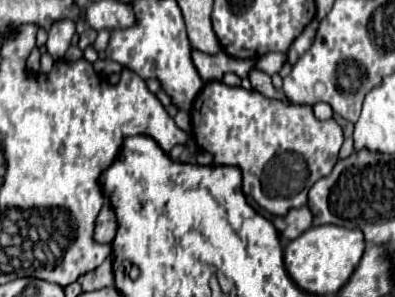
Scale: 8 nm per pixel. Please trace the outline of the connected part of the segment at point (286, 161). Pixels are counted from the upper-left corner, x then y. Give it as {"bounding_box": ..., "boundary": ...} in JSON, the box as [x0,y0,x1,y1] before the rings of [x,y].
{"bounding_box":[190,81,344,215],"boundary":[[[210,81],[210,83],[206,83],[206,85],[204,85],[204,89],[198,93],[196,101],[192,103],[192,109],[190,109],[190,119],[192,119],[192,131],[194,131],[194,141],[196,141],[196,147],[198,147],[198,149],[202,149],[202,151],[212,153],[212,155],[214,155],[214,165],[236,165],[236,167],[240,167],[242,177],[244,177],[244,193],[246,193],[246,195],[250,195],[250,197],[252,197],[252,199],[254,199],[254,201],[256,201],[262,209],[270,211],[272,215],[286,215],[286,213],[288,213],[288,209],[306,205],[306,199],[308,199],[306,195],[308,195],[310,187],[312,187],[318,179],[326,177],[326,175],[332,171],[334,163],[338,161],[338,151],[340,151],[342,141],[344,141],[340,125],[338,125],[334,119],[318,121],[318,119],[314,117],[314,113],[312,113],[312,107],[310,107],[310,105],[288,105],[288,103],[278,101],[278,99],[268,99],[268,97],[264,97],[262,93],[254,91],[254,89],[246,91],[244,87],[228,87],[228,85],[220,83],[220,81]]]}

